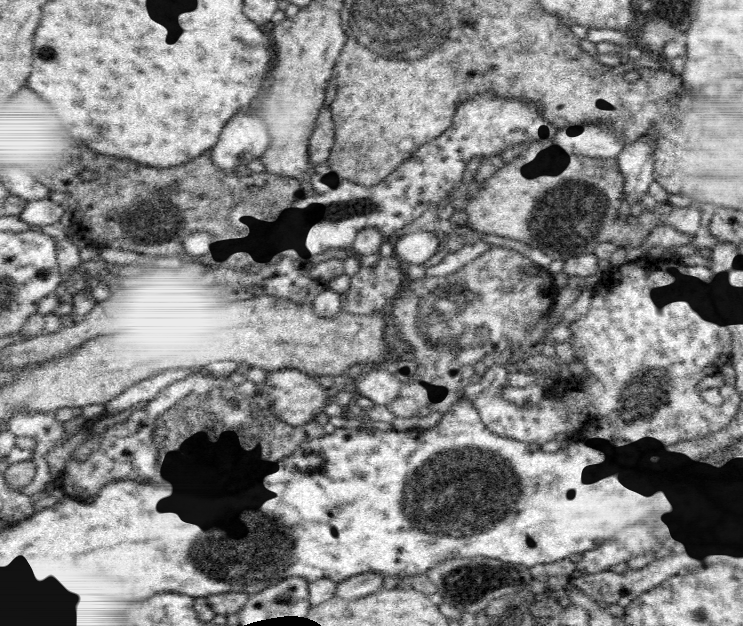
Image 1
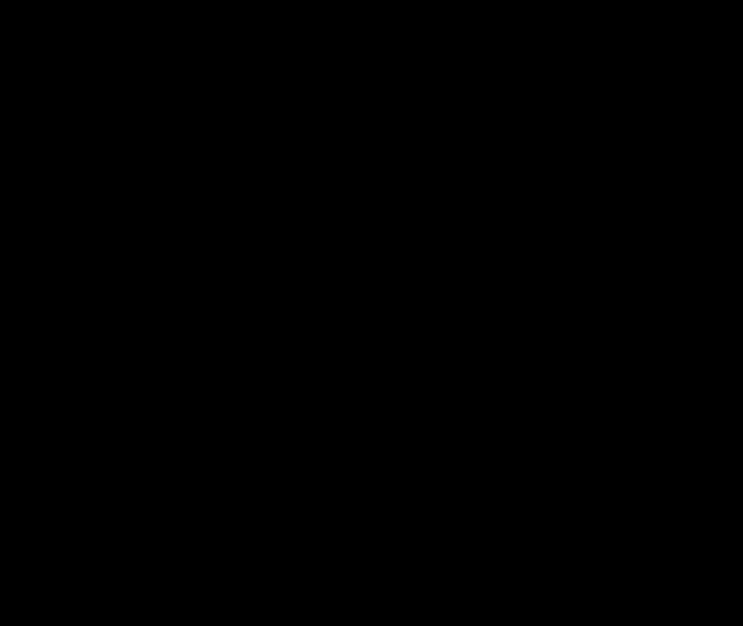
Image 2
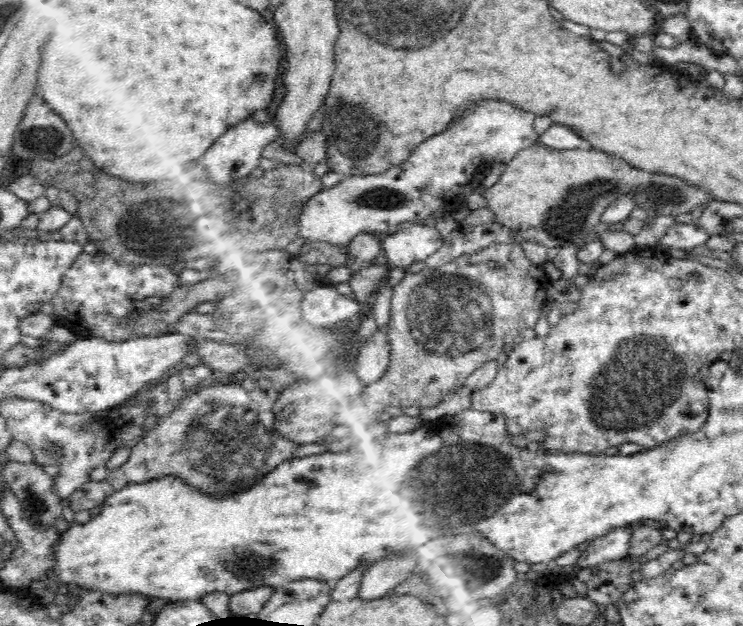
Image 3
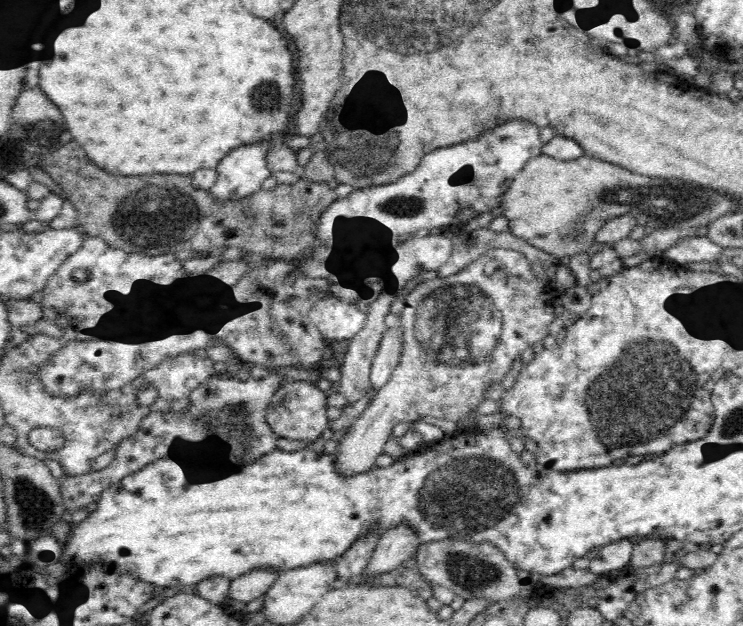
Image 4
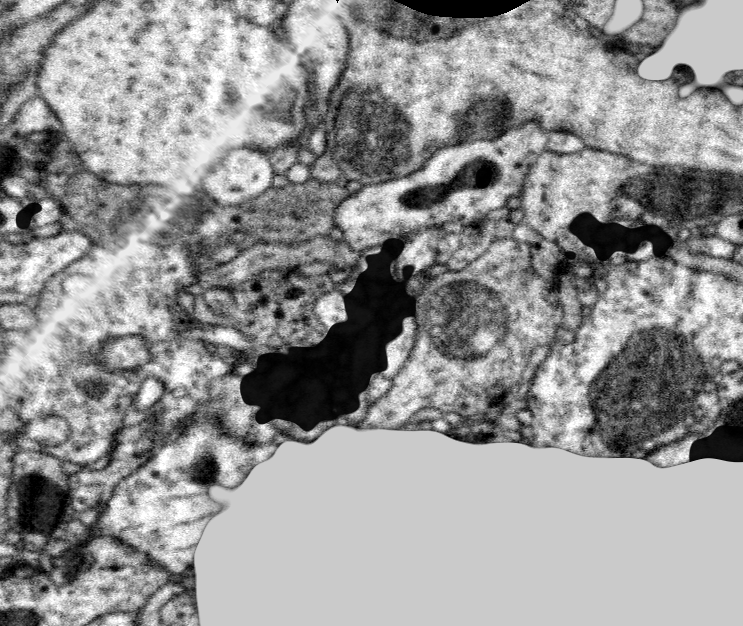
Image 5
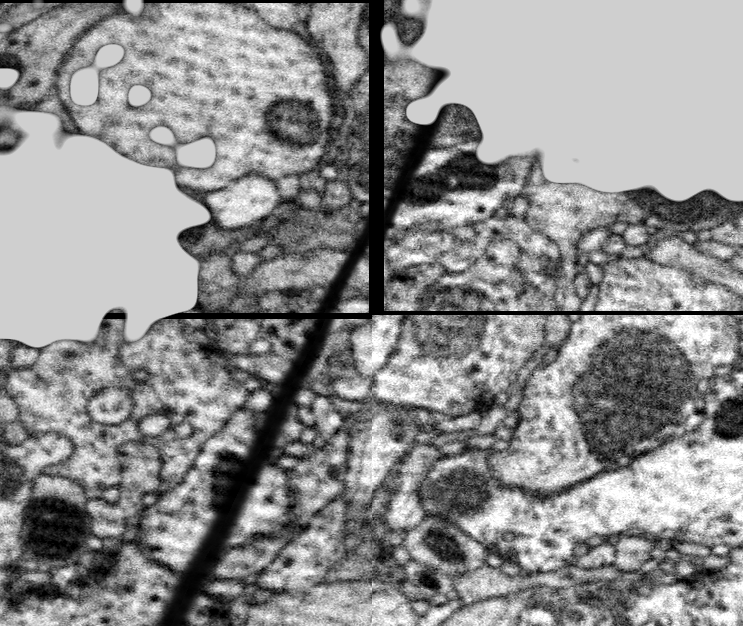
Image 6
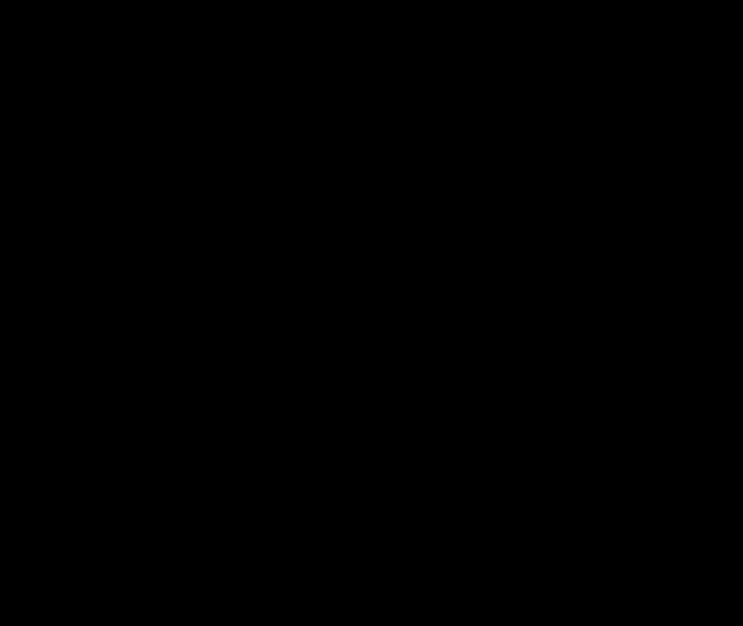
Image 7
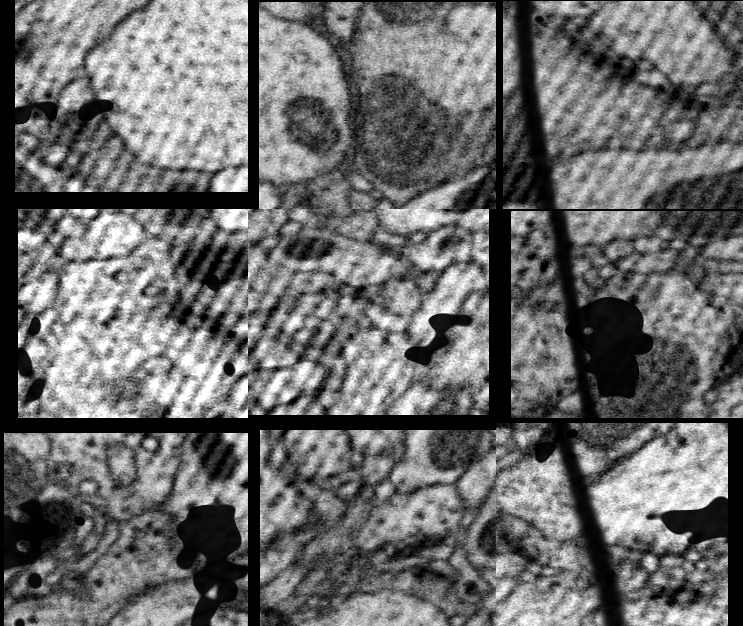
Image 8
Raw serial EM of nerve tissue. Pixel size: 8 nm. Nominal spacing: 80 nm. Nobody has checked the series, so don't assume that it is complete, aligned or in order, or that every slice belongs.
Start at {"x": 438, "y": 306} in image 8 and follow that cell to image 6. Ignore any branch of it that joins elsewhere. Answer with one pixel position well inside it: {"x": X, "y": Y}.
{"x": 375, "y": 340}

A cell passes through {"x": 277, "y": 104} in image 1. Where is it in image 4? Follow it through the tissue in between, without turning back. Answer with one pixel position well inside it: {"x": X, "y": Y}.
{"x": 314, "y": 22}

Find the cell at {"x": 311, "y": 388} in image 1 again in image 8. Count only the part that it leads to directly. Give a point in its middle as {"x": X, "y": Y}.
{"x": 318, "y": 447}

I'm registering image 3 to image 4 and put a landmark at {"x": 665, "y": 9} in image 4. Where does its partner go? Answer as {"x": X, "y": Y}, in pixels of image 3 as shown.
{"x": 659, "y": 0}

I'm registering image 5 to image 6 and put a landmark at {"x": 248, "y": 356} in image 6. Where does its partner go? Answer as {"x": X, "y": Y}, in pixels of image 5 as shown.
{"x": 233, "y": 334}

